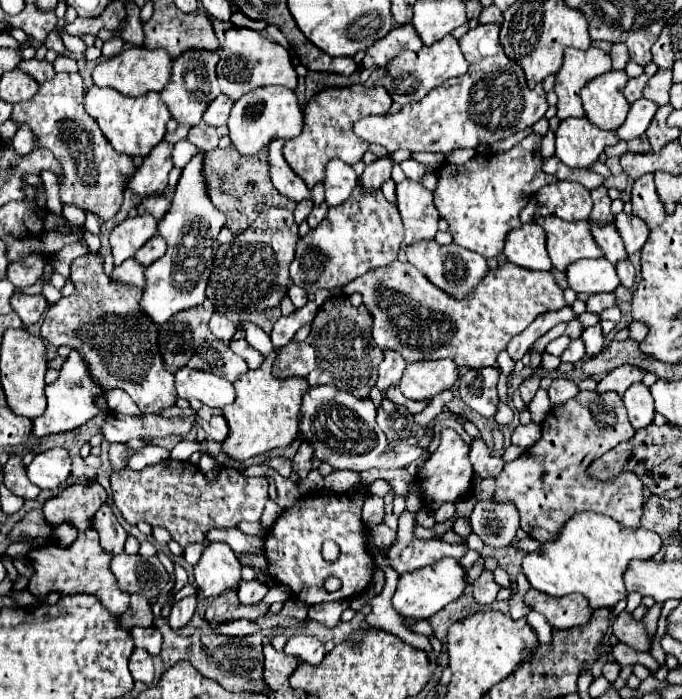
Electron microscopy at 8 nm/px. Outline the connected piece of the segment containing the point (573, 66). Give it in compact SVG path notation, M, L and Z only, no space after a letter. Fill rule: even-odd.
M593 46L587 52L577 50L577 48L567 48L561 72L557 74L557 82L555 82L555 94L559 96L557 118L559 120L565 120L565 118L583 118L585 110L583 110L583 104L581 104L581 98L579 98L579 90L589 80L593 80L593 78L597 78L597 76L601 76L601 74L605 74L609 70L611 70L611 56L605 54L603 50L593 48Z

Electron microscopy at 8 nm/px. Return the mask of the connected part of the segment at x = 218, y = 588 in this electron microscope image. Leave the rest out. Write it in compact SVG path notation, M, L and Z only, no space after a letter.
M223 542L209 544L195 566L195 582L205 598L233 590L241 582L241 564Z

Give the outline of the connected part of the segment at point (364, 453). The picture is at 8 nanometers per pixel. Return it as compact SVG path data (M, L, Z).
M333 384L315 386L303 396L299 434L303 442L313 446L315 458L331 464L335 470L363 472L371 468L405 468L425 452L415 444L389 444L375 422L375 412L377 408L369 398L357 400L353 394L333 388Z

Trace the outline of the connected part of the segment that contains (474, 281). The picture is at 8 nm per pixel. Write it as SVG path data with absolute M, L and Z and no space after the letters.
M435 240L407 246L407 258L417 270L421 270L427 276L429 282L433 282L443 292L449 292L449 296L453 296L457 300L463 300L465 296L469 296L475 290L475 286L479 284L479 280L483 280L485 274L489 272L485 258L479 256L477 252L469 252L467 248L461 248L455 244L441 246Z

